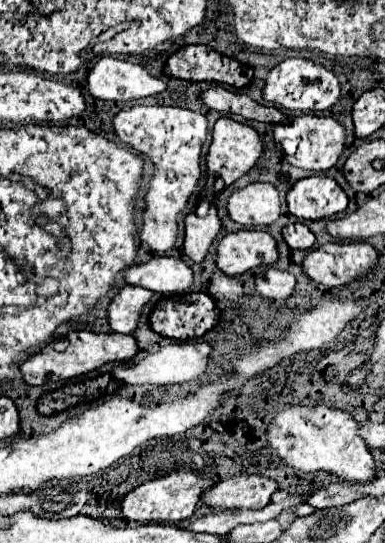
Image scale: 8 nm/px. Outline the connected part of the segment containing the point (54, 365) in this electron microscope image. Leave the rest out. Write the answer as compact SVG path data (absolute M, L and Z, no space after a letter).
M74 331L68 333L58 343L50 343L42 349L42 353L32 355L28 361L20 365L24 373L24 381L30 385L44 385L48 381L64 381L72 377L86 375L96 371L106 363L126 363L134 359L138 353L138 341L132 335L120 333L92 333L92 331Z

